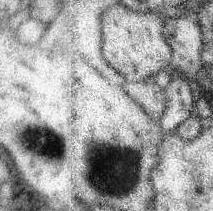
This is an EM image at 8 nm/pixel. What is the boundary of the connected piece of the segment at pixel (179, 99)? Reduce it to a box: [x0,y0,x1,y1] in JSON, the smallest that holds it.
[160,73,196,134]

